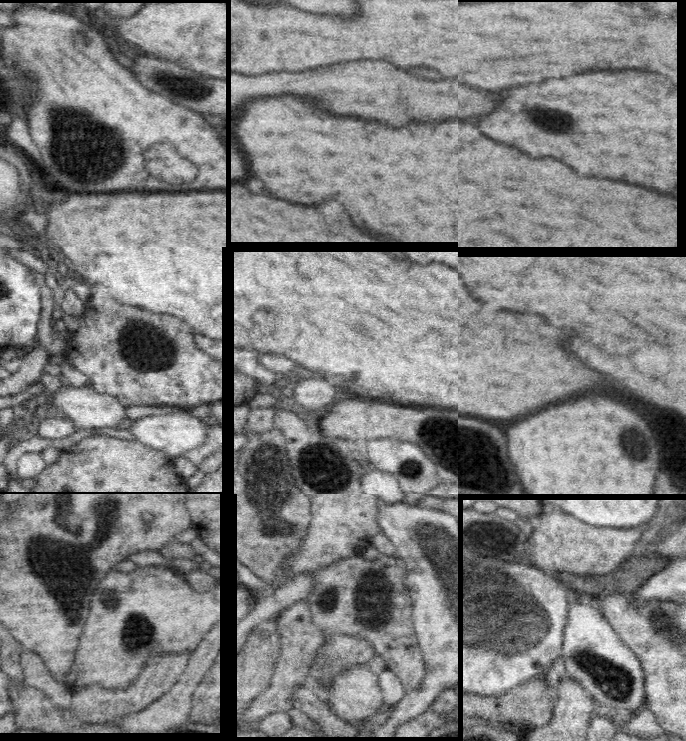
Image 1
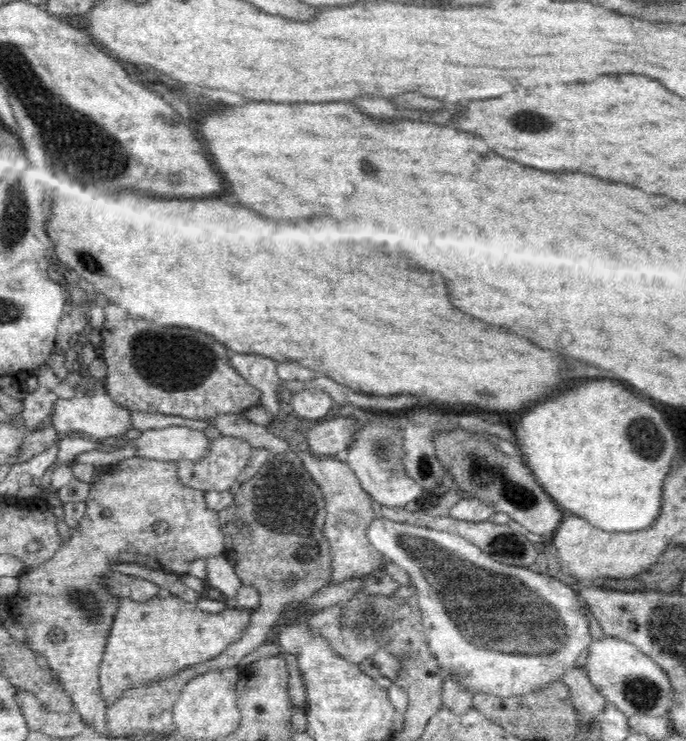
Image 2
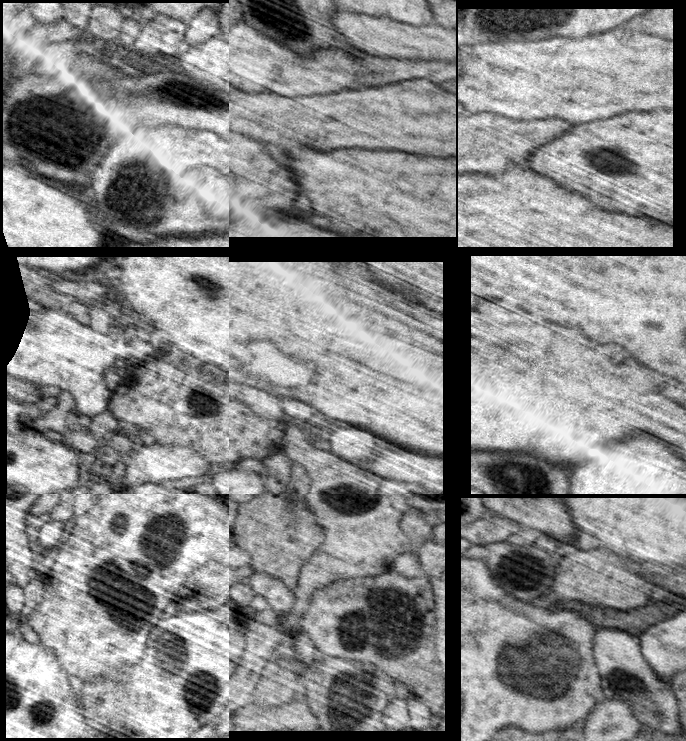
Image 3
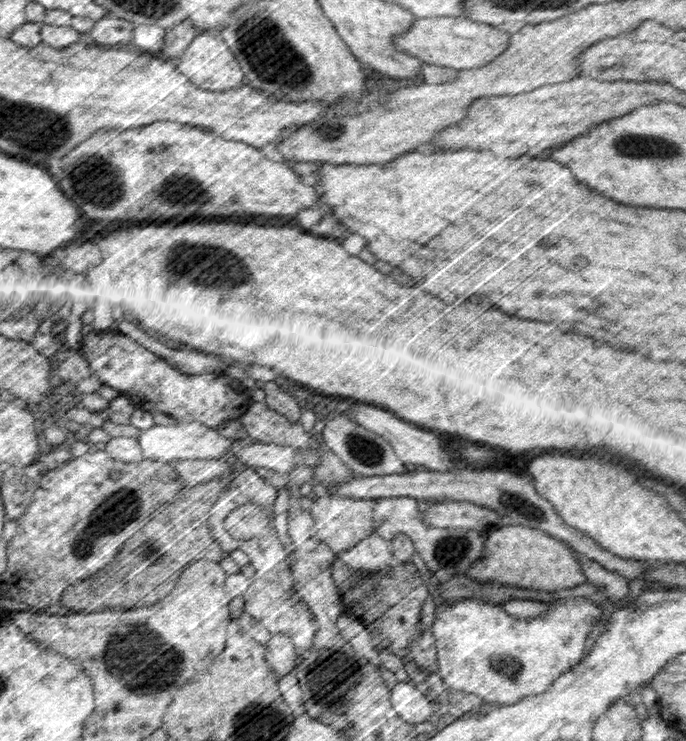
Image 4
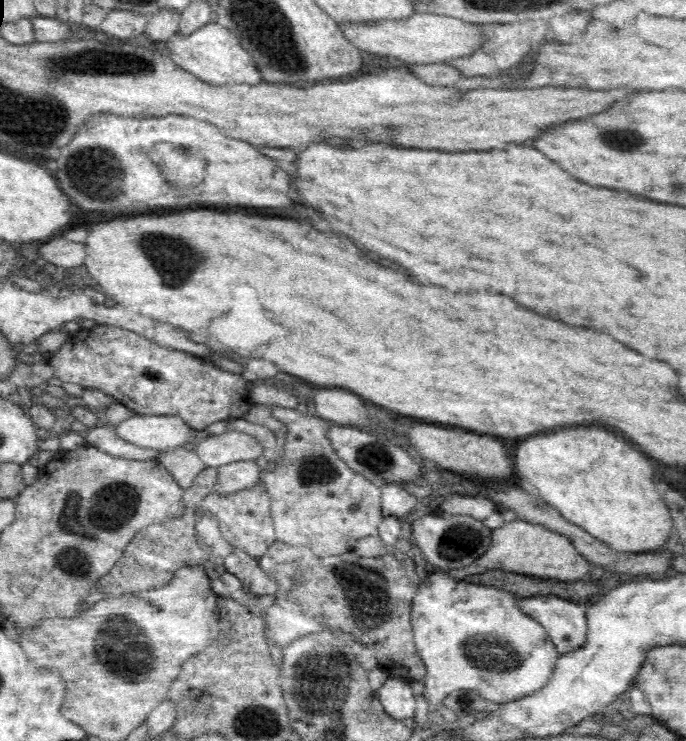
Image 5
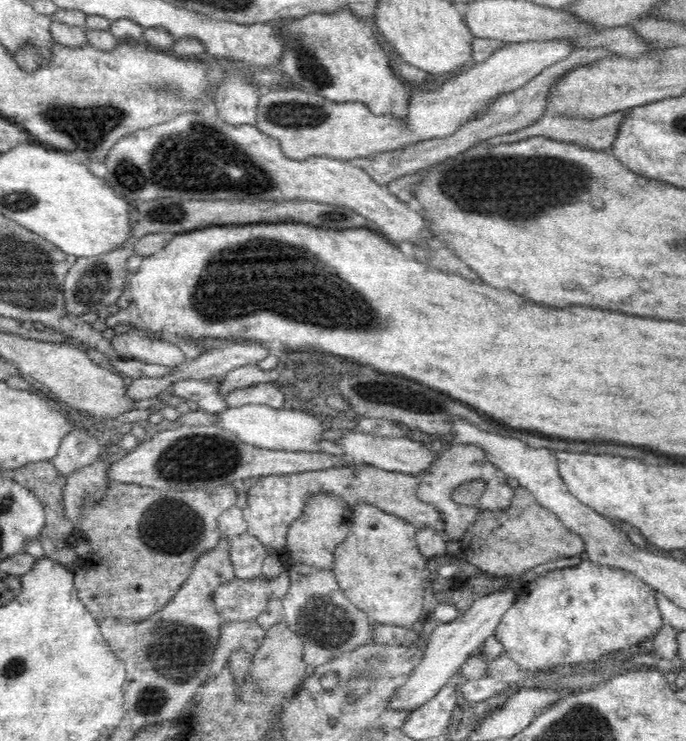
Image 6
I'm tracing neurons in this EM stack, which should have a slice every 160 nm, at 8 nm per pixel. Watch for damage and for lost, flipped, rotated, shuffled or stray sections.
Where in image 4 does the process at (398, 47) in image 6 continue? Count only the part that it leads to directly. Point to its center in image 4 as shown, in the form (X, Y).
(368, 25)

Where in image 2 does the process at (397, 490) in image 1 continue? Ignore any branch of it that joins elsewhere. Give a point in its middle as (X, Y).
(377, 457)

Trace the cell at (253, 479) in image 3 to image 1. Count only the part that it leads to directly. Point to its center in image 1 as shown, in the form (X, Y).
(175, 434)

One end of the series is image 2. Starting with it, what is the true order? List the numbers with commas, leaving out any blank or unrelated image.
2, 1, 3, 5, 4, 6

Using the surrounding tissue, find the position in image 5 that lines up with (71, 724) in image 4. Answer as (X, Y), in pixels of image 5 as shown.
(64, 722)

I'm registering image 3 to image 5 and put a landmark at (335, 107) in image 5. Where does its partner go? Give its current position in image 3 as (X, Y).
(365, 120)

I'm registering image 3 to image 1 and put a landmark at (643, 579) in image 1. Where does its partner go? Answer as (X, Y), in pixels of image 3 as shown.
(685, 608)

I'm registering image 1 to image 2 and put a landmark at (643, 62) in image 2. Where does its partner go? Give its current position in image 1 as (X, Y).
(633, 49)

